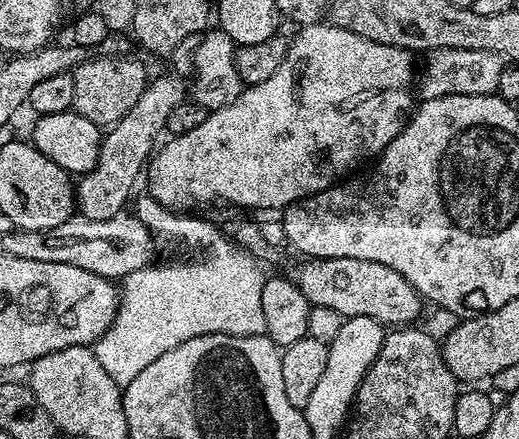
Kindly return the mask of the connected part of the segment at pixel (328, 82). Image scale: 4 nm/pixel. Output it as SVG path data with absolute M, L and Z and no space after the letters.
M333 24L304 26L297 32L299 34L294 39L292 37L289 39L284 64L280 64L280 68L276 68L276 72L272 72L272 76L268 76L268 80L264 80L264 84L245 87L242 95L235 102L219 110L209 111L204 124L200 124L200 128L192 128L192 132L187 134L175 134L169 140L166 140L170 142L163 141L157 147L156 153L151 157L144 171L145 189L156 201L177 212L189 211L189 206L193 202L214 202L217 198L222 201L222 204L229 204L234 208L247 208L246 206L250 206L249 209L254 212L260 208L283 209L291 206L293 202L298 202L302 198L307 198L316 192L326 190L329 186L335 185L343 181L347 176L353 175L359 169L357 166L361 158L371 157L370 159L373 159L381 154L383 148L388 144L392 144L392 140L396 140L398 133L406 127L406 119L415 105L415 55L408 50L401 50L388 44L378 44L376 40L368 40L364 36L356 36L356 32L348 32L344 28Z

